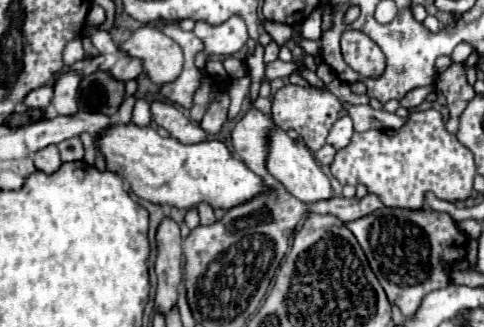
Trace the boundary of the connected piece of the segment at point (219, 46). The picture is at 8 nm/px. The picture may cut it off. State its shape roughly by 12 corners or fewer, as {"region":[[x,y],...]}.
{"region":[[232,16],[222,24],[198,20],[194,34],[207,55],[232,56],[246,46],[248,28]]}

